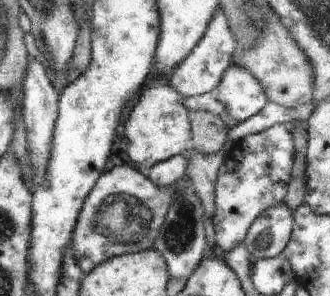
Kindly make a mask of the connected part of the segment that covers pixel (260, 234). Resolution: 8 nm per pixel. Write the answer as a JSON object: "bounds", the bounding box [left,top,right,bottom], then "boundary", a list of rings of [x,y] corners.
{"bounds":[243,204,294,262],"boundary":[[[274,204],[252,222],[243,242],[253,262],[283,254],[294,230],[292,213],[286,204]]]}

